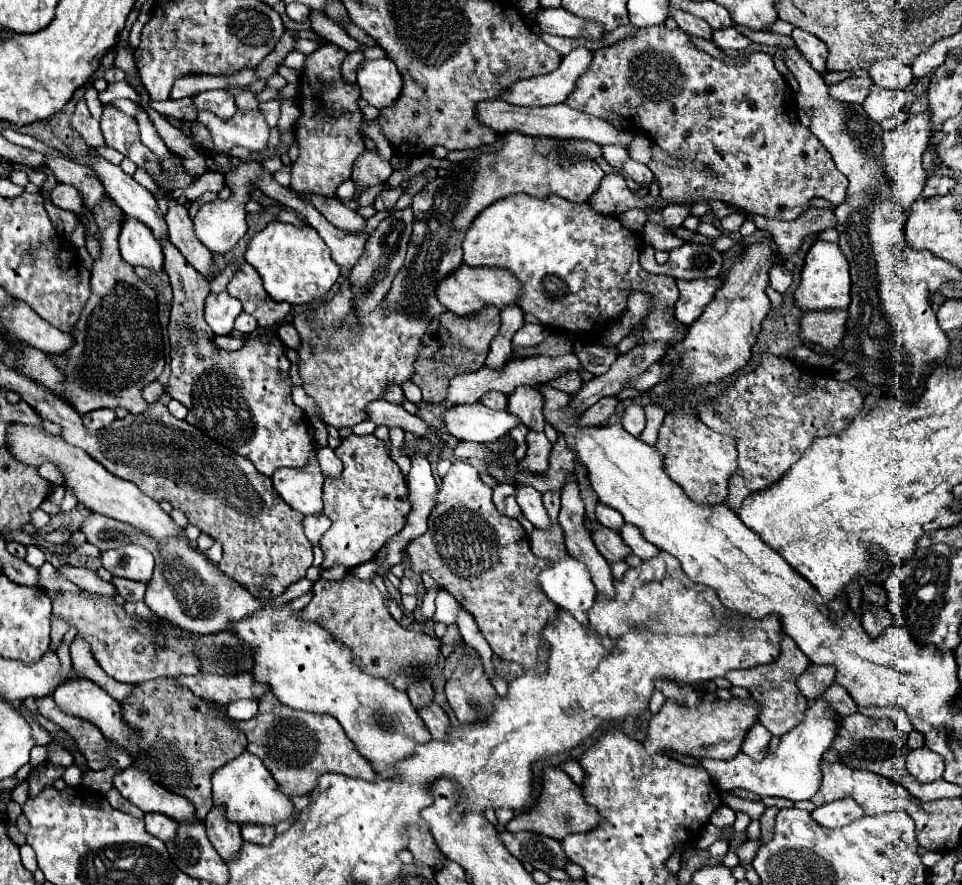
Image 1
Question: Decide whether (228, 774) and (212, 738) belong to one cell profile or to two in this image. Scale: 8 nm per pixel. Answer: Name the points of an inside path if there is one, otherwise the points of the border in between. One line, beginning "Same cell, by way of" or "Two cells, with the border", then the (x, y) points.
Two cells, with the border (214, 806), (213, 785), (211, 781), (213, 773), (229, 763), (229, 761), (239, 757), (246, 750)

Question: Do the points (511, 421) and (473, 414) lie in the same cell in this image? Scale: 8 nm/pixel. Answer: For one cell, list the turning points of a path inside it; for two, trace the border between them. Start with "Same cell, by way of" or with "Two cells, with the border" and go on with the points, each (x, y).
Same cell, by way of (492, 423)

